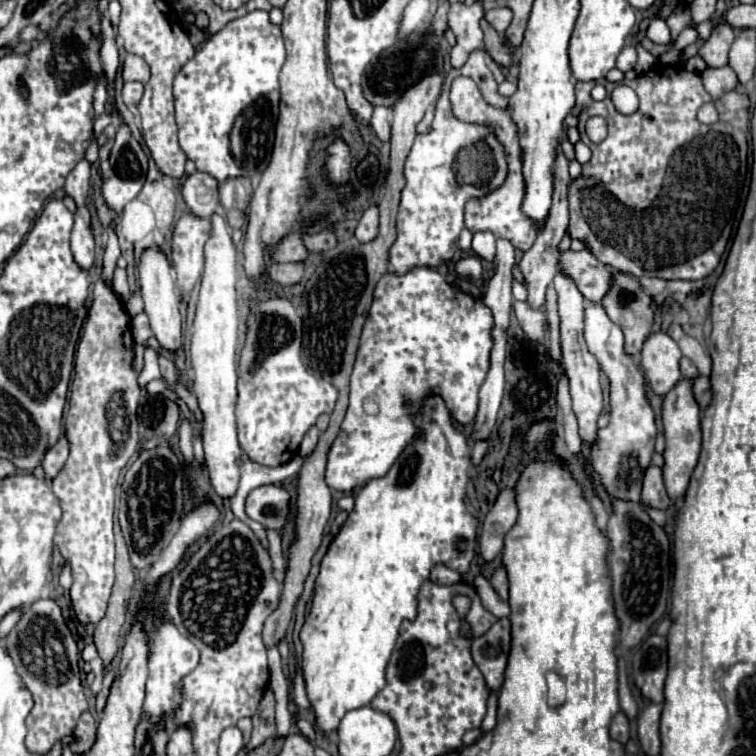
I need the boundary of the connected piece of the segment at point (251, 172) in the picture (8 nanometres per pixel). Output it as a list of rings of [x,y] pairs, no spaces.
[[[254,10],[242,18],[228,22],[218,34],[210,36],[206,44],[194,54],[194,58],[178,72],[174,80],[176,122],[180,148],[196,164],[200,172],[224,182],[234,176],[256,176],[264,172],[270,162],[274,146],[274,128],[278,120],[278,74],[286,60],[280,26],[270,22],[268,12]]]

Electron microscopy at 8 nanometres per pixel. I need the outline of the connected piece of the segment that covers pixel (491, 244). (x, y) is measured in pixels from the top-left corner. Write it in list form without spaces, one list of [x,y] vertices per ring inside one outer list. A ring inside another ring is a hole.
[[[476,232],[472,238],[472,250],[478,258],[492,262],[496,252],[496,236],[492,232]]]

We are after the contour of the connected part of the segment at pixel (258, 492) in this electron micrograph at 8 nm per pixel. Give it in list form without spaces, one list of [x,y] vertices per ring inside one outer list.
[[[260,486],[246,498],[246,514],[264,528],[280,530],[288,516],[288,492],[280,486]]]

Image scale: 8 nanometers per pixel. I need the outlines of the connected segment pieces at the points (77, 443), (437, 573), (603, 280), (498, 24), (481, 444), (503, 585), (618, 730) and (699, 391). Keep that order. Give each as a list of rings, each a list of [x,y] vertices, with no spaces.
[[[98,280],[92,292],[88,322],[76,350],[74,380],[68,400],[70,410],[64,422],[70,454],[62,472],[52,482],[52,492],[62,508],[54,542],[72,566],[74,584],[70,598],[76,618],[82,624],[98,624],[102,620],[114,584],[114,488],[140,440],[136,416],[140,386],[132,360],[134,340],[130,316],[114,290],[104,280]]]
[[[438,564],[438,566],[432,568],[430,580],[436,582],[436,584],[456,584],[456,582],[460,582],[460,574],[442,566],[442,564]]]
[[[588,250],[562,252],[558,260],[558,270],[566,272],[566,276],[574,276],[578,290],[588,302],[600,302],[610,288],[610,270],[606,270],[602,262],[598,262],[596,256]]]
[[[496,8],[496,10],[488,10],[484,18],[496,32],[504,32],[512,22],[512,12],[508,8]]]
[[[476,440],[472,444],[472,466],[478,466],[482,456],[486,454],[486,448],[488,448],[488,440]]]
[[[496,568],[496,572],[494,572],[492,578],[490,578],[490,584],[492,584],[492,588],[496,590],[496,594],[498,594],[502,600],[508,598],[508,578],[506,578],[504,568]]]
[[[618,712],[610,724],[610,736],[622,744],[628,742],[628,732],[630,732],[630,724],[624,712]]]
[[[698,376],[698,380],[694,380],[694,396],[696,396],[696,402],[700,404],[700,408],[706,410],[708,404],[710,404],[710,400],[712,400],[710,378],[706,378],[706,376]]]

